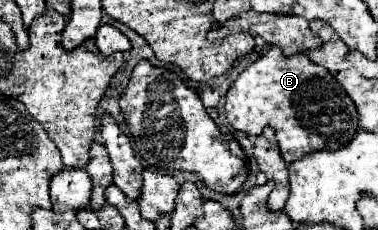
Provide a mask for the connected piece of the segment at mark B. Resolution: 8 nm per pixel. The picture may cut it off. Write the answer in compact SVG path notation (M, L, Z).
M271 46L249 64L225 98L223 110L229 124L245 134L259 134L265 126L271 126L287 164L315 148L341 148L357 132L357 112L341 84L305 54L285 56L279 46Z

